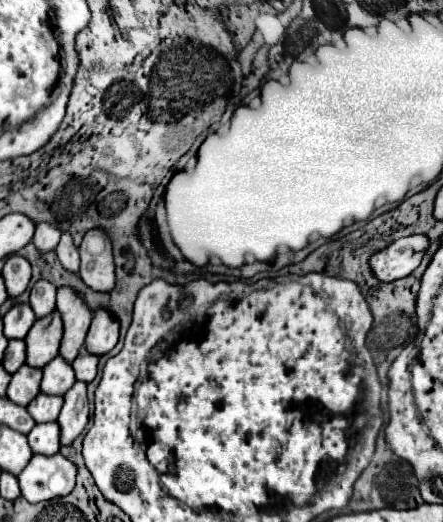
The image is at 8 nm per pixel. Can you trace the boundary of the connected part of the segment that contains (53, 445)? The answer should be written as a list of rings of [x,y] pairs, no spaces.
[[[49,422],[49,424],[37,424],[29,434],[27,434],[29,446],[33,454],[43,454],[43,456],[53,456],[59,452],[59,424]]]

